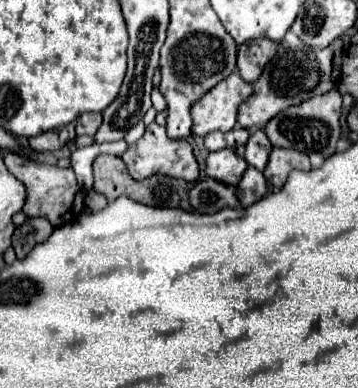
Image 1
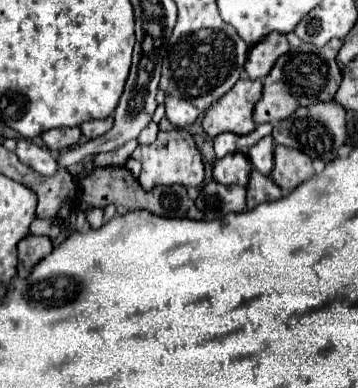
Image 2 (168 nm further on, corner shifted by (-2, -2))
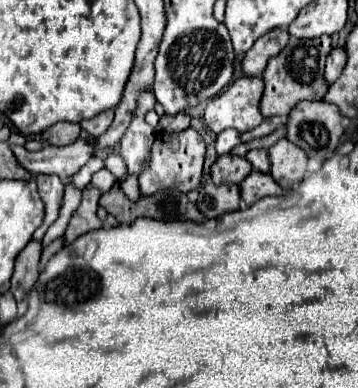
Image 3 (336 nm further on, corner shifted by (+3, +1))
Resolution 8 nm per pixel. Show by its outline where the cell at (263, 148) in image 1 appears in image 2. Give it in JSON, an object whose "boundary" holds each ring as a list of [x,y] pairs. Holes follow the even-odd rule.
{"boundary":[[[266,135],[256,145],[252,145],[250,151],[248,151],[248,157],[250,157],[252,165],[258,171],[270,175],[270,171],[272,171],[272,157],[274,157],[274,141],[272,141],[272,137]]]}

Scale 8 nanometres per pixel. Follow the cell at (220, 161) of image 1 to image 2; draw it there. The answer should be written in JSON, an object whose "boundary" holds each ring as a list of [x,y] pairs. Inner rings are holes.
{"boundary":[[[230,153],[224,159],[214,161],[214,181],[222,185],[246,185],[250,179],[252,163],[244,153]]]}

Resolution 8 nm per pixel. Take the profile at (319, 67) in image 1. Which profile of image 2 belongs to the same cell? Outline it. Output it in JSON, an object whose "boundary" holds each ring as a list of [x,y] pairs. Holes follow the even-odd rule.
{"boundary":[[[332,39],[326,43],[326,47],[314,47],[310,43],[302,43],[296,51],[290,51],[282,55],[274,69],[268,73],[264,79],[264,91],[262,99],[254,107],[254,123],[278,123],[292,115],[302,103],[318,103],[318,101],[332,101],[340,83],[342,83],[342,73],[338,67],[338,51],[342,47],[340,39]]]}

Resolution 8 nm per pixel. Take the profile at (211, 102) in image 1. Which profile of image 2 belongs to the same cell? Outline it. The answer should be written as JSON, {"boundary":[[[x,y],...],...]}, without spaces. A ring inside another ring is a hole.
{"boundary":[[[240,79],[218,103],[210,105],[204,115],[202,129],[208,137],[216,137],[220,133],[238,133],[246,135],[256,125],[252,121],[252,109],[262,95],[262,81]]]}

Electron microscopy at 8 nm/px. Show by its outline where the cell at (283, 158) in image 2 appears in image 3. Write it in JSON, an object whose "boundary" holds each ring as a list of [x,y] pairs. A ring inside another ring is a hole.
{"boundary":[[[281,138],[275,146],[269,148],[269,158],[271,158],[271,176],[285,192],[305,178],[307,156],[287,138]]]}

